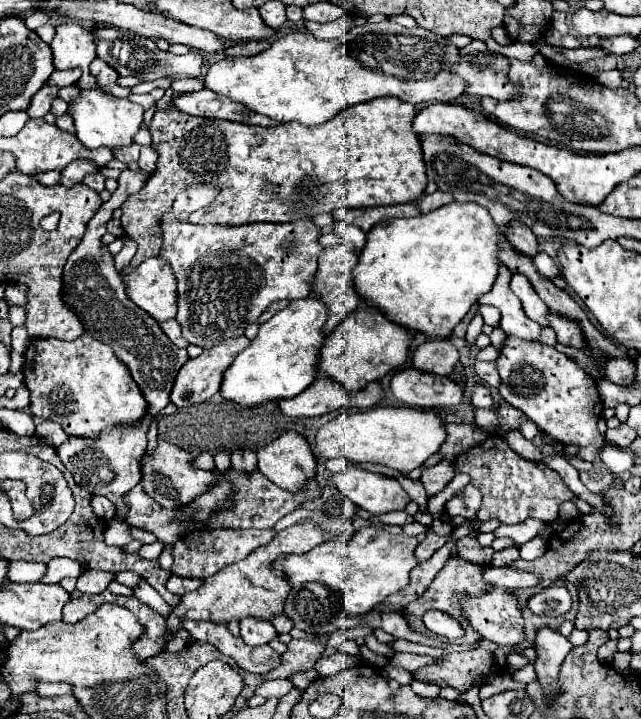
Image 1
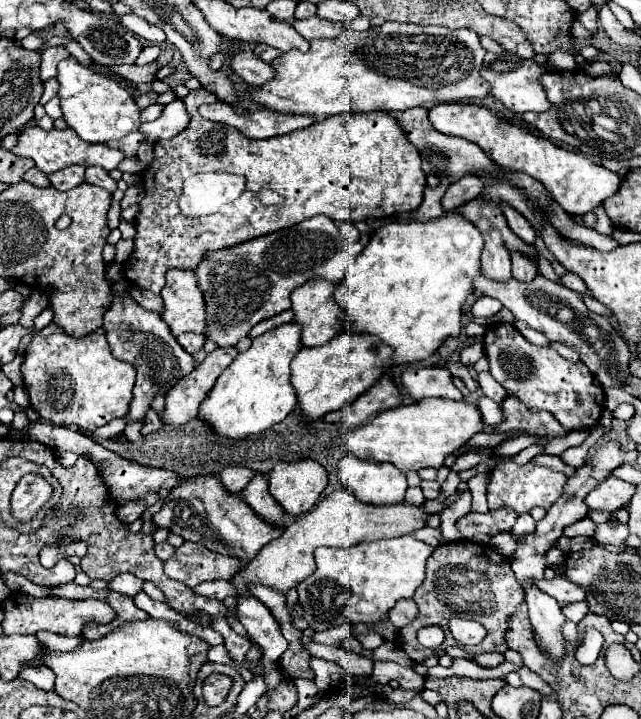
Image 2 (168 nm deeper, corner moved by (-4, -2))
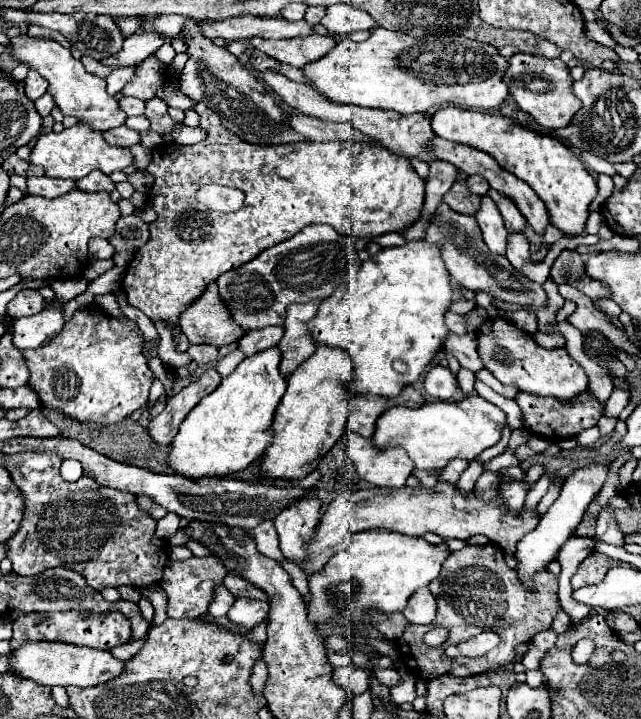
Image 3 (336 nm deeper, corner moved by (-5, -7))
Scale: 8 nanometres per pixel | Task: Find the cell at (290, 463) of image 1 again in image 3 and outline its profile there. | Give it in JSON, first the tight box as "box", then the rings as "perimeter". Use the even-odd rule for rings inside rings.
{"box":[274,496,322,562],"perimeter":[[[304,496],[300,500],[292,500],[274,516],[274,526],[280,536],[280,550],[288,560],[300,562],[306,558],[304,546],[322,516],[320,508],[322,502],[318,498]]]}

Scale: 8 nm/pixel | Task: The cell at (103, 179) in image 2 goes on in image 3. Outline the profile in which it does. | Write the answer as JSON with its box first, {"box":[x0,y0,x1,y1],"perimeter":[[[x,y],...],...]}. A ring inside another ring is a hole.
{"box":[76,170,114,192],"perimeter":[[[94,170],[88,176],[84,176],[82,180],[78,180],[76,188],[84,190],[84,192],[112,192],[114,190],[114,182],[104,172]]]}

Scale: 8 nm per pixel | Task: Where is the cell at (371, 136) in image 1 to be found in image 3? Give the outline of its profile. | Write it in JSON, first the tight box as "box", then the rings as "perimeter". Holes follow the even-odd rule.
{"box":[122,104,424,324],"perimeter":[[[196,104],[196,106],[194,106],[194,112],[196,112],[196,114],[198,114],[198,116],[200,116],[200,124],[198,124],[198,128],[200,128],[200,130],[204,130],[204,132],[206,132],[206,134],[208,134],[208,136],[206,136],[206,140],[204,140],[204,142],[200,142],[200,144],[192,144],[192,146],[158,146],[158,148],[156,148],[156,150],[154,150],[154,152],[152,152],[152,162],[150,162],[150,164],[148,164],[148,168],[146,168],[146,170],[148,170],[148,172],[150,172],[150,174],[152,174],[152,176],[154,176],[154,184],[152,184],[152,188],[150,188],[150,194],[148,194],[148,202],[150,202],[150,206],[152,206],[152,208],[154,208],[154,212],[156,212],[156,220],[154,220],[154,222],[150,222],[150,240],[148,240],[148,242],[146,242],[146,244],[144,244],[144,246],[142,246],[142,248],[138,248],[138,250],[136,250],[136,252],[134,252],[134,258],[132,258],[132,262],[130,262],[130,264],[128,264],[128,268],[126,268],[126,274],[124,274],[124,280],[122,280],[122,288],[124,288],[124,292],[126,292],[126,296],[128,296],[128,304],[132,304],[132,306],[134,306],[134,308],[138,308],[138,310],[142,310],[142,312],[144,312],[144,314],[146,314],[146,316],[148,316],[148,318],[150,318],[150,320],[166,320],[166,322],[174,322],[174,324],[176,324],[176,322],[178,322],[178,314],[180,314],[180,312],[182,312],[182,310],[184,310],[184,308],[186,308],[186,306],[188,306],[188,304],[190,304],[190,300],[196,300],[196,298],[198,298],[198,296],[200,296],[200,294],[202,294],[202,290],[204,290],[204,288],[206,288],[206,284],[208,284],[208,282],[214,282],[214,280],[216,280],[216,276],[220,276],[220,274],[222,274],[222,272],[226,272],[226,270],[232,270],[232,268],[238,268],[238,266],[240,266],[240,264],[244,264],[244,262],[248,262],[248,260],[252,260],[252,258],[254,258],[254,256],[258,256],[258,254],[260,254],[260,252],[262,252],[262,250],[266,250],[266,248],[270,248],[270,246],[274,246],[274,244],[278,244],[278,242],[284,242],[284,240],[288,240],[288,238],[292,238],[292,236],[294,236],[294,234],[296,234],[296,232],[300,232],[300,230],[302,230],[302,228],[304,228],[304,226],[308,226],[308,224],[330,224],[330,226],[332,226],[332,228],[334,228],[334,230],[336,230],[336,232],[340,232],[340,234],[346,234],[346,236],[356,236],[356,238],[366,238],[366,240],[370,240],[370,238],[374,238],[374,236],[380,236],[380,234],[386,234],[386,232],[402,232],[402,230],[404,230],[404,228],[408,228],[408,226],[410,226],[410,224],[414,224],[414,222],[416,222],[416,220],[418,220],[418,218],[420,218],[420,212],[422,212],[422,206],[424,206],[424,180],[422,180],[422,178],[420,178],[420,176],[418,176],[418,174],[416,174],[416,170],[414,170],[414,168],[412,168],[412,164],[410,164],[410,160],[408,160],[408,158],[402,158],[402,156],[396,156],[396,154],[394,154],[394,152],[388,152],[388,150],[386,150],[386,148],[382,148],[382,146],[380,146],[380,144],[374,144],[374,142],[370,142],[370,144],[368,144],[368,142],[350,142],[350,140],[336,140],[336,142],[322,142],[322,144],[318,144],[318,142],[308,142],[308,140],[306,140],[306,142],[294,142],[294,144],[276,144],[276,146],[256,146],[256,144],[248,144],[248,142],[244,142],[244,140],[240,140],[240,138],[238,138],[238,136],[234,136],[234,134],[230,134],[230,132],[228,132],[228,130],[226,130],[226,128],[224,128],[224,126],[222,126],[222,124],[220,124],[220,118],[218,118],[218,116],[216,116],[216,112],[212,112],[212,110],[210,110],[210,108],[206,108],[206,106],[204,106],[204,104]],[[200,184],[224,184],[224,186],[234,186],[234,188],[240,188],[240,190],[242,190],[242,192],[244,192],[244,194],[246,194],[246,202],[244,202],[244,206],[242,206],[242,208],[240,208],[240,210],[238,210],[238,212],[232,212],[232,214],[220,214],[220,212],[212,212],[212,222],[206,222],[206,224],[204,224],[204,222],[202,222],[202,220],[198,220],[198,212],[196,212],[196,210],[188,210],[188,209],[189,209],[189,207],[193,207],[193,206],[194,206],[194,207],[197,207],[197,205],[198,205],[198,203],[197,203],[197,202],[196,202],[196,201],[192,201],[192,200],[194,200],[194,192],[196,192],[196,188],[198,188],[198,186],[200,186]]]}

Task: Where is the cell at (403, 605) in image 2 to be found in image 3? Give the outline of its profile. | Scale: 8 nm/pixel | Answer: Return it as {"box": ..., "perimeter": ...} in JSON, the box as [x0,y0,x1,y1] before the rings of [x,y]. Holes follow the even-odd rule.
{"box":[402,588,436,624],"perimeter":[[[420,588],[420,592],[408,600],[408,606],[402,610],[402,614],[410,624],[432,624],[436,614],[436,600],[428,588]]]}

